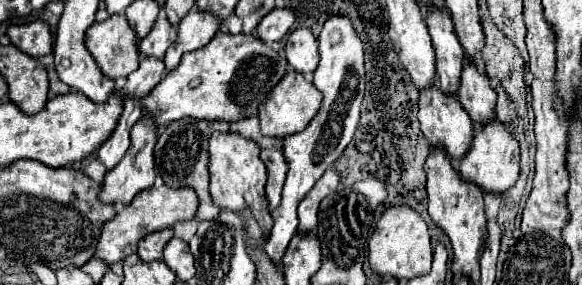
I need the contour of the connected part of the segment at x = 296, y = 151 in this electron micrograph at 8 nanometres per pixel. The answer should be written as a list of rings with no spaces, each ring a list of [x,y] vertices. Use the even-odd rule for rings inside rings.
[[[344,16],[328,18],[318,36],[318,52],[320,52],[320,62],[318,62],[318,68],[314,70],[314,86],[324,94],[324,100],[318,114],[310,120],[308,128],[284,138],[284,154],[290,170],[286,174],[286,182],[282,188],[282,202],[272,212],[274,228],[268,240],[264,242],[266,254],[278,266],[282,264],[282,254],[298,228],[296,208],[300,200],[306,196],[306,192],[310,192],[310,188],[324,174],[324,170],[330,164],[334,164],[334,160],[350,144],[360,118],[360,102],[364,96],[364,82],[366,82],[364,48],[362,48],[362,40],[356,36],[352,28],[352,22]]]

